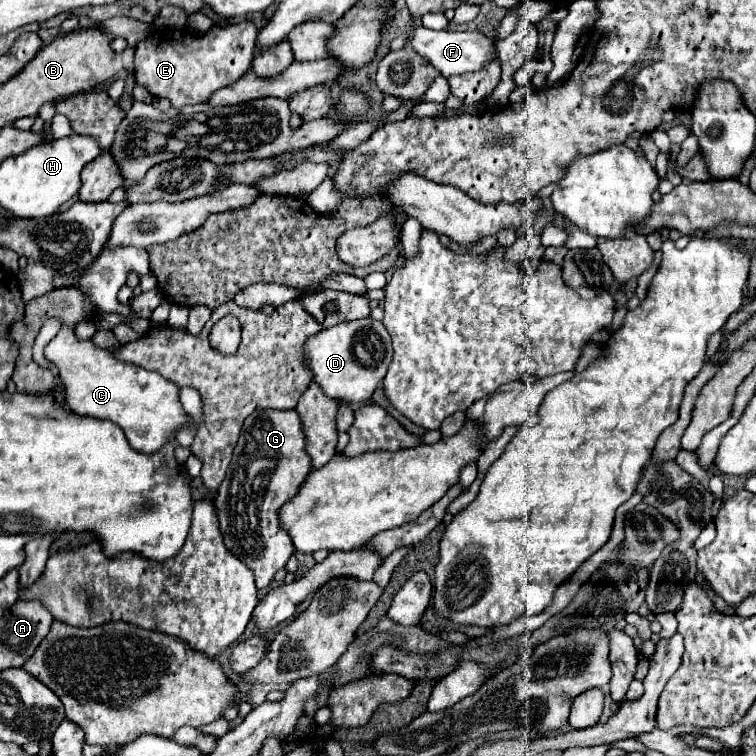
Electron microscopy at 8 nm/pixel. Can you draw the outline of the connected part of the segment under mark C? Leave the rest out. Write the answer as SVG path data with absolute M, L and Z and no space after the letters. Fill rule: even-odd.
M62 328L44 348L44 358L52 360L66 386L66 400L74 414L118 424L130 446L142 454L160 452L168 438L190 418L180 402L180 386L158 372L136 368L116 360L108 350L94 348L90 340L78 342L74 330Z

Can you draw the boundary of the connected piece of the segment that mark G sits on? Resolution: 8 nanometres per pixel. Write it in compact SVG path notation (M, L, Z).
M256 410L242 426L240 440L226 478L218 488L216 508L226 546L256 576L256 588L266 588L292 556L290 536L278 526L278 510L290 500L312 470L312 458L306 452L306 434L302 418L292 410Z

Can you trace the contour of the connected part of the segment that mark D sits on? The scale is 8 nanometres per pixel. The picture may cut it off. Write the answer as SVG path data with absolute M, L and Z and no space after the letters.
M362 318L356 322L336 324L328 330L324 328L318 336L312 336L306 344L306 356L310 360L314 380L326 396L346 404L368 404L392 362L392 342L382 322Z

